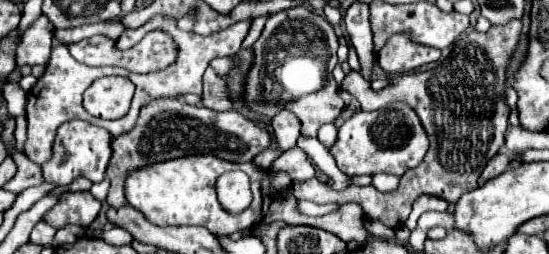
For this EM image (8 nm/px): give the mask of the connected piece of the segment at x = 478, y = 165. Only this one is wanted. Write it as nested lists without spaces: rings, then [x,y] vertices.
[[[510,19],[506,25],[492,25],[486,33],[470,33],[470,45],[454,43],[450,55],[444,61],[440,61],[434,69],[396,75],[392,79],[392,85],[382,91],[374,91],[360,73],[350,71],[340,87],[346,93],[354,95],[364,111],[380,109],[392,101],[410,103],[410,107],[418,111],[418,117],[422,119],[422,125],[430,139],[426,159],[414,171],[406,171],[406,175],[402,175],[400,179],[398,189],[390,193],[380,193],[374,185],[350,185],[344,191],[334,191],[328,183],[316,177],[306,181],[294,181],[290,191],[296,197],[314,203],[358,203],[368,217],[380,219],[384,225],[392,229],[404,225],[406,215],[410,215],[410,207],[414,199],[418,199],[418,195],[438,195],[450,201],[450,205],[454,205],[466,191],[478,187],[482,167],[504,145],[504,133],[508,127],[510,113],[508,105],[504,103],[504,73],[508,57],[512,55],[518,43],[518,37],[518,19]]]

